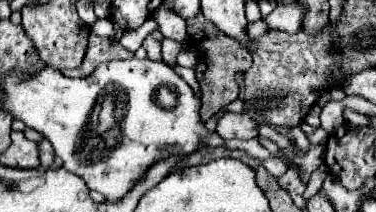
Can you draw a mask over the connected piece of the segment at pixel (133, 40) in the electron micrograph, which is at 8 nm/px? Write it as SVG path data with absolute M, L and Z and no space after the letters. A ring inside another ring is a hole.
M149 18L139 30L133 30L133 32L129 32L129 34L123 34L121 46L127 48L127 50L131 50L131 52L135 52L135 50L141 46L141 42L145 40L145 34L151 32L151 30L155 30L155 28L157 28L157 24Z

